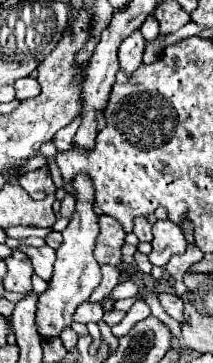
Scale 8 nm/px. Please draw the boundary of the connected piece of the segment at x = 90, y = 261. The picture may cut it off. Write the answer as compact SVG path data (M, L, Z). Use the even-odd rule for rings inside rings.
M77 176L77 184L71 184L77 192L77 210L69 222L69 226L63 230L63 244L57 248L57 262L55 272L49 282L49 288L39 294L37 300L37 312L35 312L35 328L41 338L59 336L65 326L71 326L71 316L75 308L85 302L95 286L101 282L99 264L93 258L95 238L99 232L97 214L93 212L93 186L83 176Z

